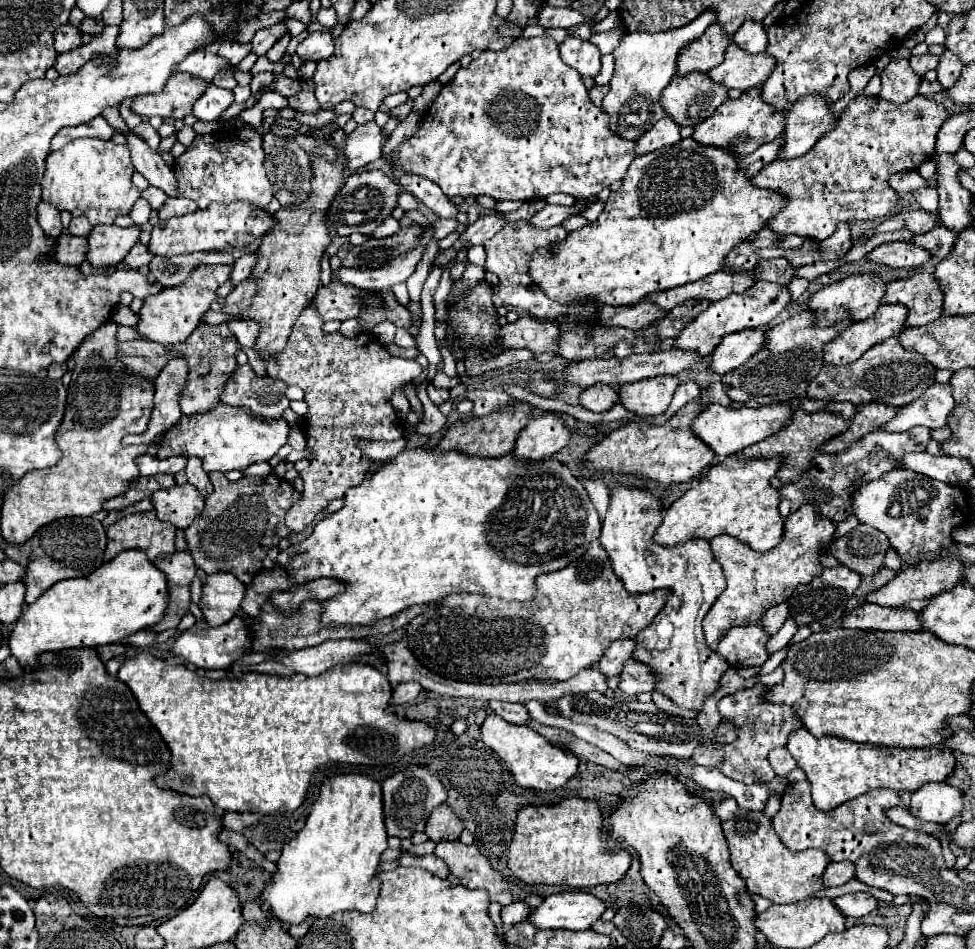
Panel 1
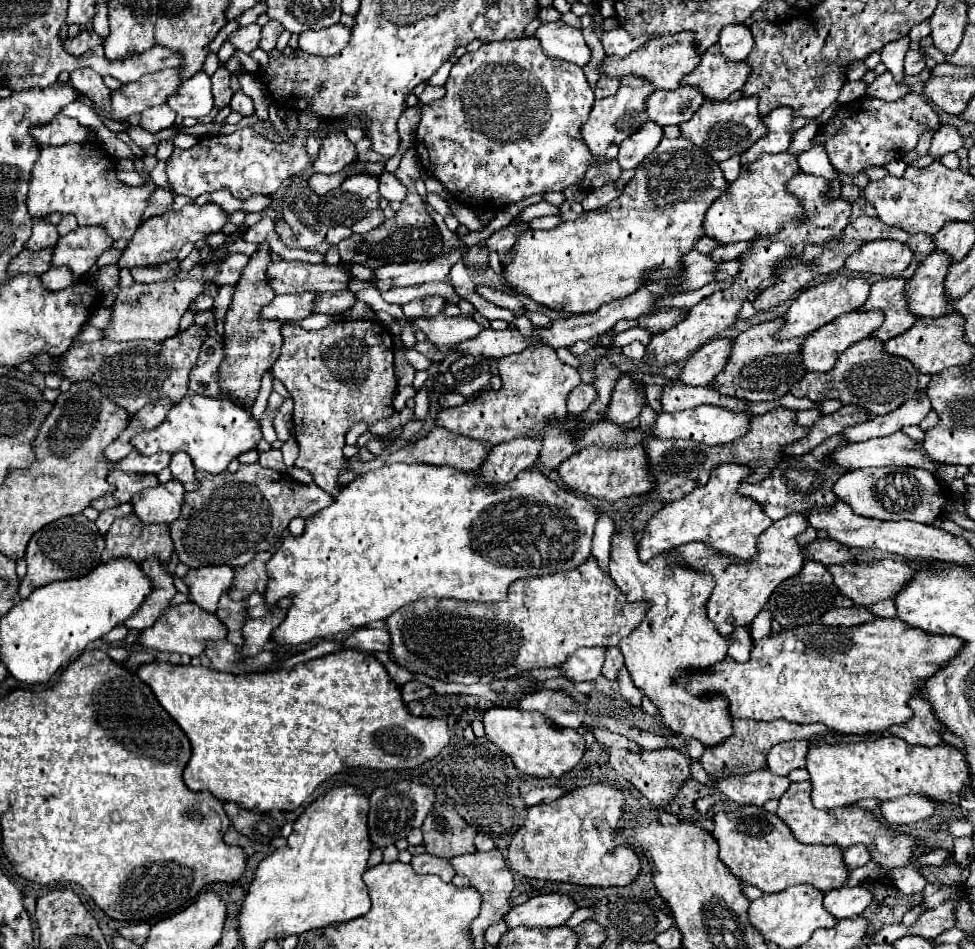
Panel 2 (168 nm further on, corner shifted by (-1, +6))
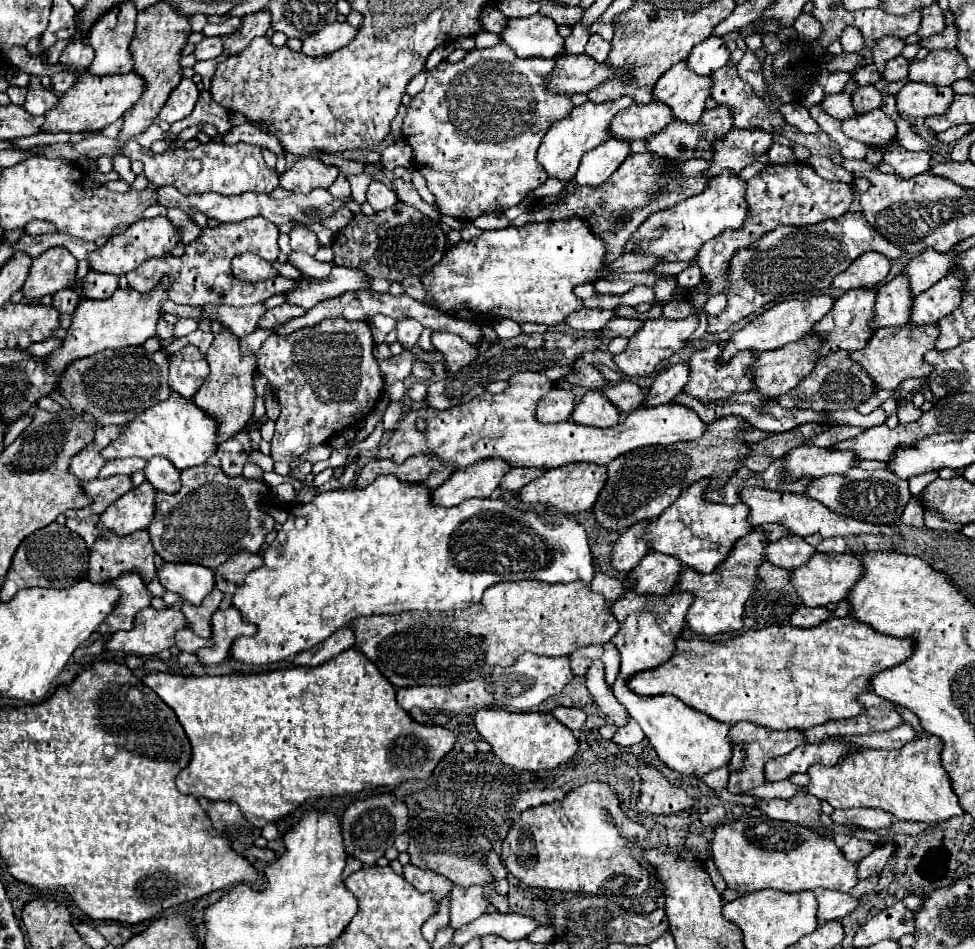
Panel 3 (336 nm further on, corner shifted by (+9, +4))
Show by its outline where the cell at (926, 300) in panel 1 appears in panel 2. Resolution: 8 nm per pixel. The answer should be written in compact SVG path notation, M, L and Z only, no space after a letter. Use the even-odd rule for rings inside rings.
M889 277L871 285L869 299L865 305L861 305L859 311L881 311L885 315L883 325L873 331L871 337L887 341L899 333L905 333L915 323L915 317L909 313L905 303L905 283L907 279Z

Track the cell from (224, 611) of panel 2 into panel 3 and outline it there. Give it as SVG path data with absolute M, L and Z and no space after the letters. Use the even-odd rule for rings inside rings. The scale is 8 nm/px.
M213 591L211 595L207 595L207 599L203 599L203 603L199 607L191 607L191 603L183 601L181 609L187 617L189 627L203 639L211 637L211 615L217 611L221 601L221 591Z

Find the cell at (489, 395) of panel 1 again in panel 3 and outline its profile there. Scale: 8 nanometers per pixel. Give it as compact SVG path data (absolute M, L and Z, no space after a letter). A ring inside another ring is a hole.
M513 467L505 477L503 483L499 485L503 491L519 491L533 479L541 477L545 469L535 469L535 467Z

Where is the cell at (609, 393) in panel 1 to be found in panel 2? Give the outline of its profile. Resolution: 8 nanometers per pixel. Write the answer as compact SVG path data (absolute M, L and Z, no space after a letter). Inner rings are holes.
M581 383L571 389L567 395L567 411L571 415L581 415L593 401L595 401L595 387L593 383Z

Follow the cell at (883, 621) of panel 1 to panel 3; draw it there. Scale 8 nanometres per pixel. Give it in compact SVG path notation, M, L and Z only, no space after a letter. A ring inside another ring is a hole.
M799 607L799 611L791 615L791 625L793 627L817 627L831 617L833 617L833 611L829 611L827 607Z

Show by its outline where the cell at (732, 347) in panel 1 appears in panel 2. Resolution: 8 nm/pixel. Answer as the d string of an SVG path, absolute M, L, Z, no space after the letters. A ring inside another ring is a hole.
M715 339L705 343L697 353L693 353L683 369L679 371L679 381L685 385L709 385L717 373L725 367L729 359L731 339Z

